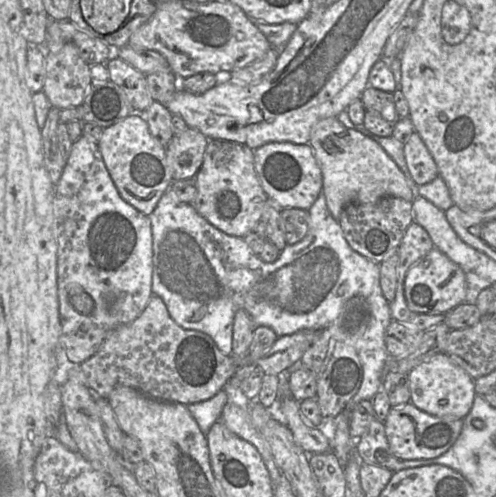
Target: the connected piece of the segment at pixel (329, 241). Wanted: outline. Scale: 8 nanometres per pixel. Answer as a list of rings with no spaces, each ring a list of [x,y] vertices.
[[[167,190],[149,215],[153,238],[152,292],[163,300],[171,318],[180,327],[209,335],[226,356],[232,355],[234,317],[239,309],[246,310],[256,326],[270,327],[280,337],[304,329],[325,329],[336,321],[351,297],[364,296],[370,305],[371,319],[364,335],[356,343],[356,350],[363,366],[363,381],[357,394],[334,419],[332,451],[345,468],[360,439],[354,437],[354,441],[351,436],[351,412],[359,402],[372,400],[382,389],[387,361],[390,358],[385,334],[393,319],[390,303],[385,298],[380,284],[380,264],[351,248],[339,221],[328,209],[323,190],[309,209],[309,214],[310,228],[304,239],[296,244],[288,244],[275,262],[267,263],[250,250],[243,237],[234,237],[222,232],[203,218],[191,203],[181,202],[172,190]]]

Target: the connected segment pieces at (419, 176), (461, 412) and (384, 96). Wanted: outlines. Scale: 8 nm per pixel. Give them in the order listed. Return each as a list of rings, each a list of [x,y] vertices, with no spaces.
[[[414,131],[405,143],[404,155],[415,183],[420,186],[439,176],[437,164],[418,132]]]
[[[437,353],[411,370],[409,375],[411,403],[435,416],[451,416],[459,419],[469,413],[473,405],[475,379],[457,365],[447,354]]]
[[[368,86],[360,99],[365,108],[364,127],[377,136],[393,136],[400,119],[393,93]]]

